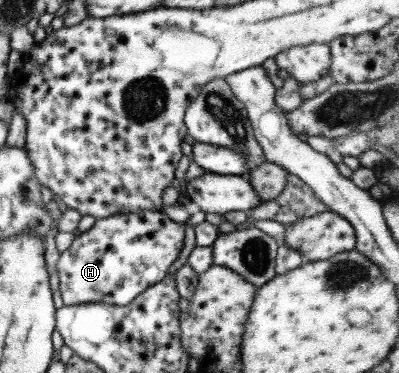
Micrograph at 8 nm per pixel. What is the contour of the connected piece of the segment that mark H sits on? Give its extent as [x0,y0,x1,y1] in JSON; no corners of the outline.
[58,210,184,306]

